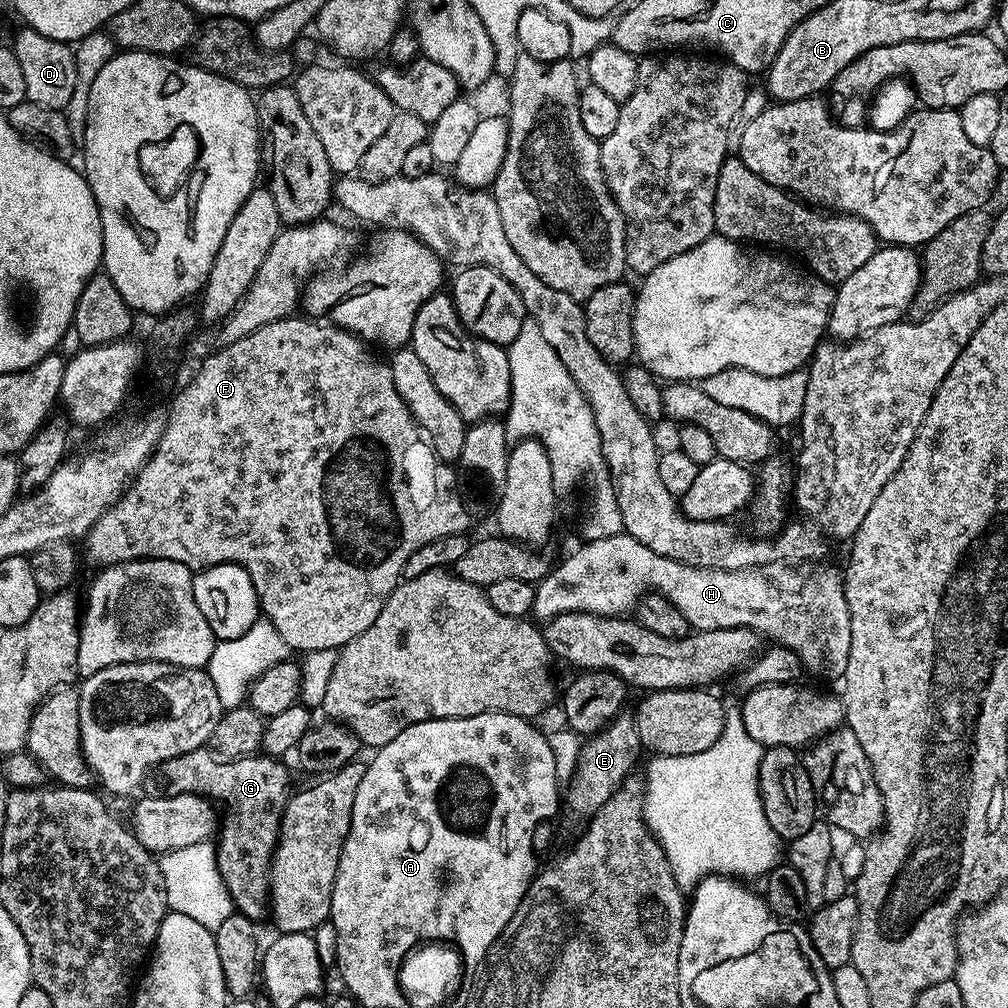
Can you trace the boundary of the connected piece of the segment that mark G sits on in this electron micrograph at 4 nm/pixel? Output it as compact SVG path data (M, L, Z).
M207 747L195 748L186 754L178 754L178 758L166 758L166 762L151 768L142 785L144 796L162 798L194 794L225 804L218 824L218 870L232 899L233 909L253 922L260 922L270 912L272 855L280 840L284 811L294 792L292 776L284 763L283 759L263 754L222 760Z

